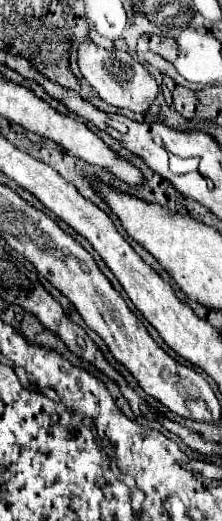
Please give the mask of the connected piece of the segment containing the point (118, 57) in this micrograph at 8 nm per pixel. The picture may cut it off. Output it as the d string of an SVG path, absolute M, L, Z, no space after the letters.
M81 43L79 45L79 69L81 75L97 89L99 97L119 109L129 109L133 113L145 113L149 105L155 101L159 93L159 85L151 71L135 61L129 53L119 51L119 49L103 49L95 43Z

